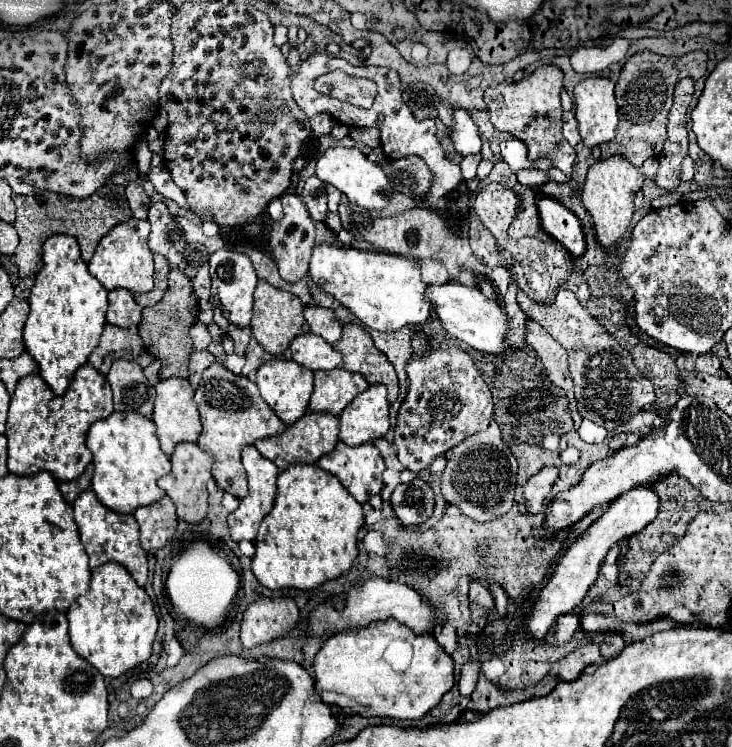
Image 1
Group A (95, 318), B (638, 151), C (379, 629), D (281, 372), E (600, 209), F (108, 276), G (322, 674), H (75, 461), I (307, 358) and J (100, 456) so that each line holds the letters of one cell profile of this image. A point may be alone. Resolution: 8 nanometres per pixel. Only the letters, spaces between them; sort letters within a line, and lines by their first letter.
A
B
C G
D
E
F
H
I
J

